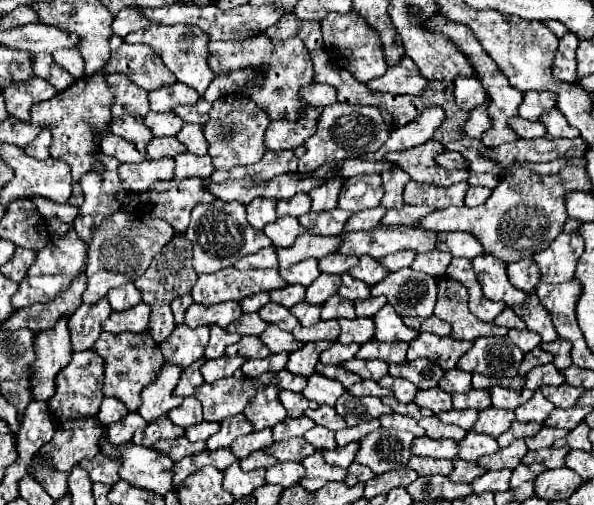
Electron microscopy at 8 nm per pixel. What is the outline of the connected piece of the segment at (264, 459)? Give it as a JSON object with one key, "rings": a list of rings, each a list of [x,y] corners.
{"rings":[[[256,451],[256,453],[252,453],[250,457],[246,457],[246,459],[242,459],[240,461],[240,467],[244,469],[244,471],[254,471],[254,469],[258,469],[258,467],[272,467],[272,465],[276,465],[278,461],[272,457],[272,455],[268,455],[268,453],[264,453],[264,451]]]}

